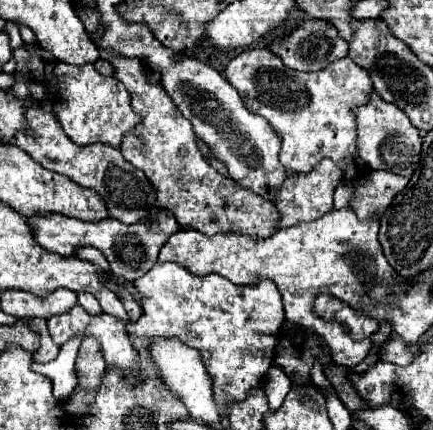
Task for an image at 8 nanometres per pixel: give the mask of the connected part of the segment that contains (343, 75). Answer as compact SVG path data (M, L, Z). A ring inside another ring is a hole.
M251 46L243 50L239 56L229 60L225 72L225 80L241 94L241 98L247 98L249 94L249 110L253 114L263 116L275 134L281 138L283 146L279 152L279 160L285 168L291 168L299 174L309 172L321 158L337 158L345 162L345 178L361 176L365 172L365 164L361 158L357 158L357 148L355 148L355 138L357 138L357 124L353 122L353 106L361 106L361 102L369 102L369 94L373 92L373 84L369 82L369 74L361 66L357 66L349 56L341 58L327 68L319 72L299 72L287 68L279 56L269 52L267 46Z

